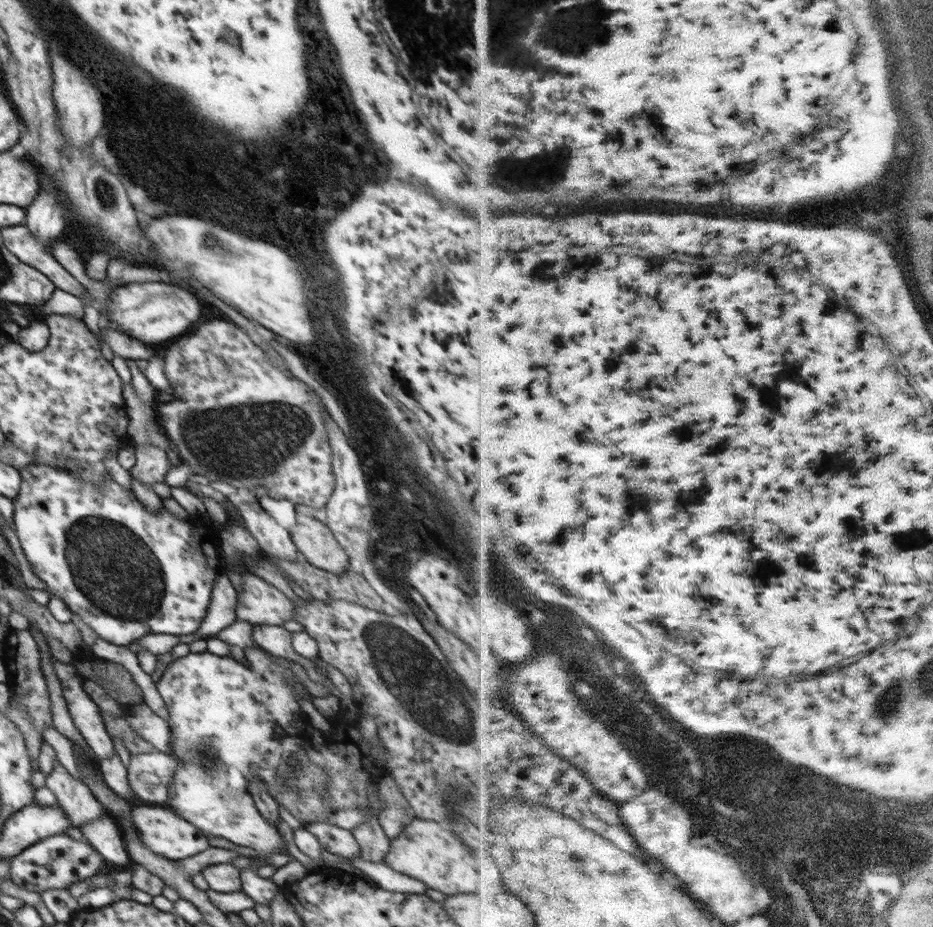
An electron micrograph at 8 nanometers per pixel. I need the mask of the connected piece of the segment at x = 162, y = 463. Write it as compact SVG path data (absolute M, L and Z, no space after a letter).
M154 445L135 447L136 462L130 470L132 478L142 481L152 488L156 482L164 482L164 477L171 468L166 451Z

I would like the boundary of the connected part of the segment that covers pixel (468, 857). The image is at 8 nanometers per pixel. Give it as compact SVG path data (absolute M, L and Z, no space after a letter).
M416 817L391 840L384 862L396 871L424 882L426 888L439 890L446 895L457 895L474 892L475 858L481 857L472 855L470 850L450 850L450 830L432 820Z

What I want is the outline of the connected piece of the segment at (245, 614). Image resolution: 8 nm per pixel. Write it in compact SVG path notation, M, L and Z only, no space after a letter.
M246 573L241 576L242 592L238 595L236 618L252 626L267 625L283 627L285 622L296 621L295 604L272 586Z

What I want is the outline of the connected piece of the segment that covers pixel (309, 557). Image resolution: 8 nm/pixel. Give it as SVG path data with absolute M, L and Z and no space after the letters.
M295 511L296 529L291 539L310 565L315 568L340 575L350 566L349 557L330 529L316 519Z

